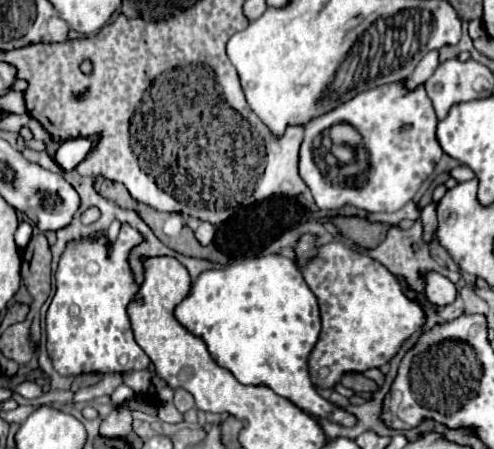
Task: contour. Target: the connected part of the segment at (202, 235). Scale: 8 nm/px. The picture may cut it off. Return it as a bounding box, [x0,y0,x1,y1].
[195,222,215,246]

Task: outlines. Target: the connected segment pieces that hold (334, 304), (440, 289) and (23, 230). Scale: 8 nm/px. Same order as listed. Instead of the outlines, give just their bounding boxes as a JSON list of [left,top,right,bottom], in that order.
[[301,242,425,388],[425,272,457,306],[15,222,31,250]]

